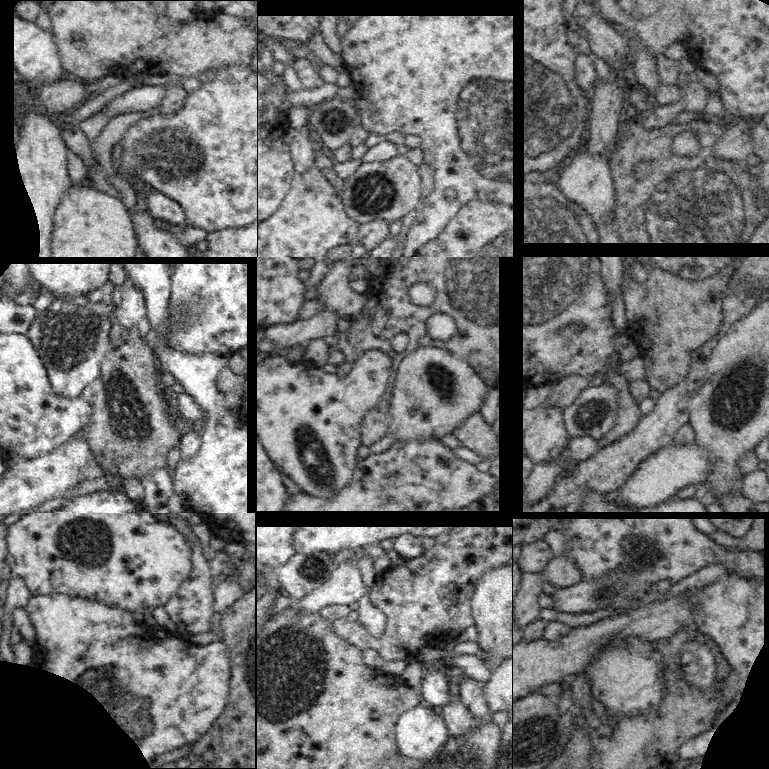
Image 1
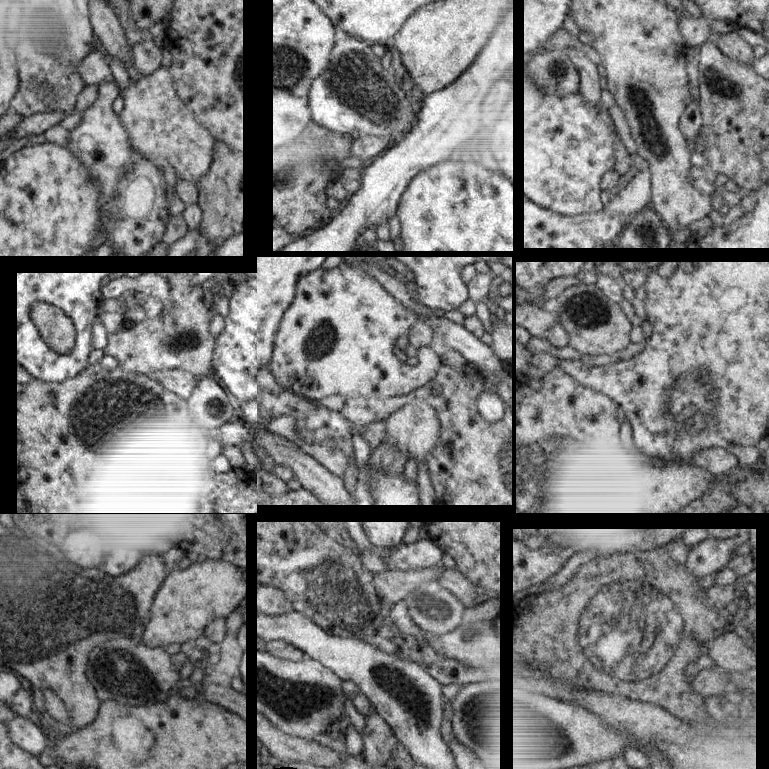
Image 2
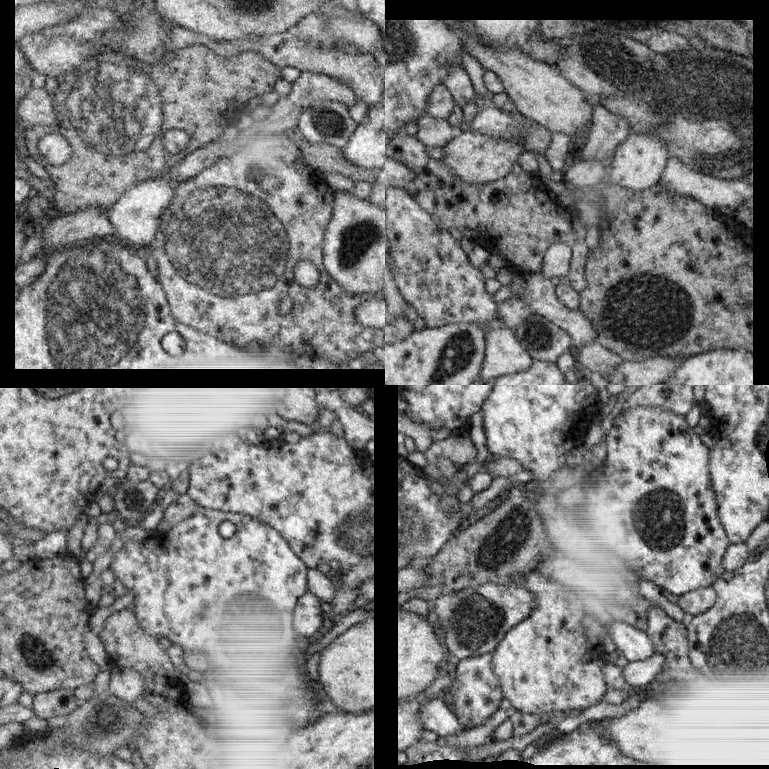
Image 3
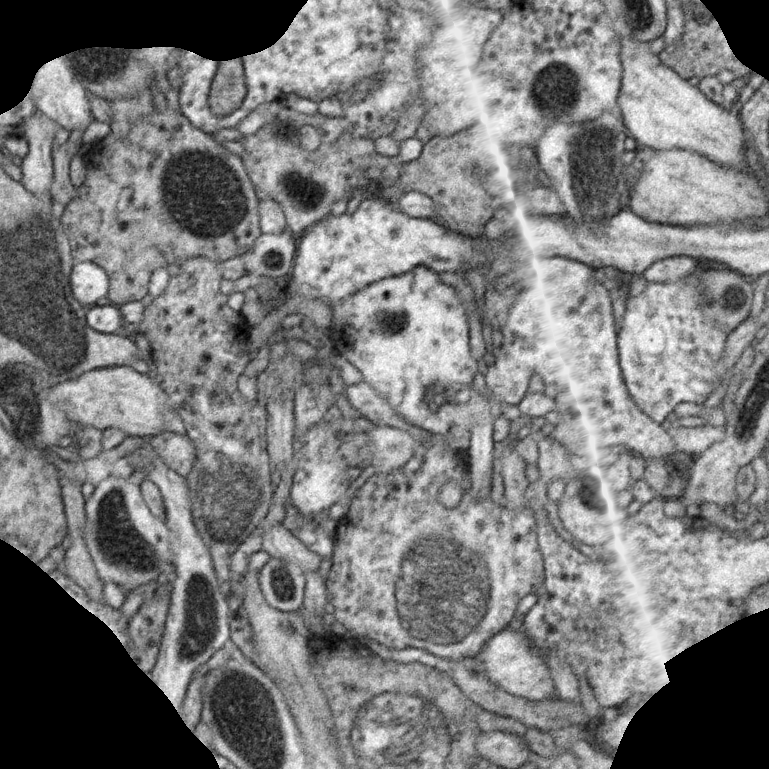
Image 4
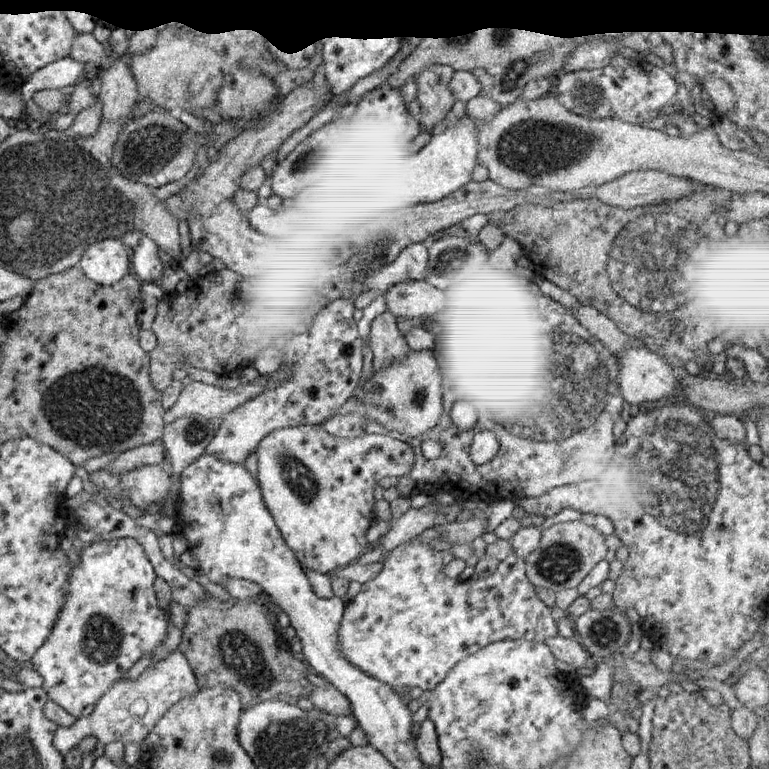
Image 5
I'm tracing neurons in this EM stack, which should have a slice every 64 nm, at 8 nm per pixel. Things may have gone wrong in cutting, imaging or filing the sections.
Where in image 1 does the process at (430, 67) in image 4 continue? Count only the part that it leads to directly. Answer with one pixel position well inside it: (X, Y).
(25, 485)

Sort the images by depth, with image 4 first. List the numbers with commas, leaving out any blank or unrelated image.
4, 2, 5, 1, 3

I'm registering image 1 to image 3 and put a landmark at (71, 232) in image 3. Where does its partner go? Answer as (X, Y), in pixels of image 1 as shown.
(603, 123)

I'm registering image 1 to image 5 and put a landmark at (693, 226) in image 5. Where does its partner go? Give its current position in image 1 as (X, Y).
(744, 203)

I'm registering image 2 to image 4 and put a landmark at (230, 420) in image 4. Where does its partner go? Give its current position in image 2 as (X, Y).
(278, 540)

